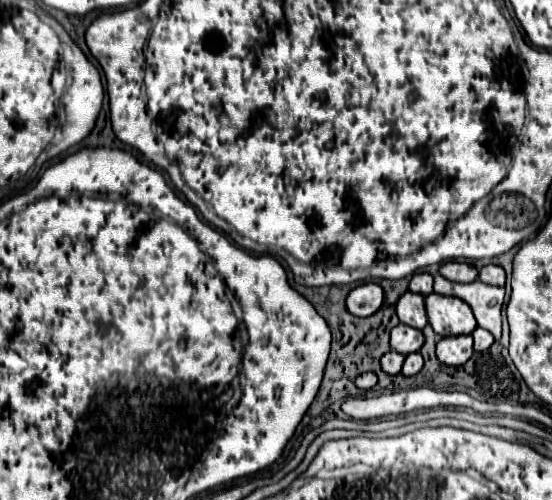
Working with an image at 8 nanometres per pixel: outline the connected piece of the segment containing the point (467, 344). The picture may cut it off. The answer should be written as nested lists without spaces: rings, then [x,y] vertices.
[[[458,335],[440,339],[436,345],[436,357],[444,365],[464,365],[472,357],[472,337]]]

